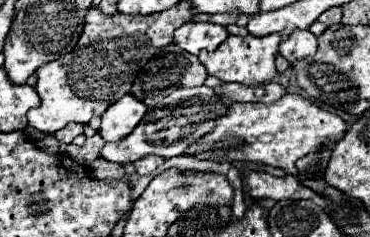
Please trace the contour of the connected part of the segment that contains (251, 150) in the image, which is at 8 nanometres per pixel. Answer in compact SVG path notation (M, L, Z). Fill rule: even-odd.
M284 95L274 103L232 103L230 111L216 121L216 127L198 143L188 147L188 155L222 161L254 161L280 167L284 173L296 175L296 161L312 151L320 151L330 141L338 141L348 125L302 95Z

